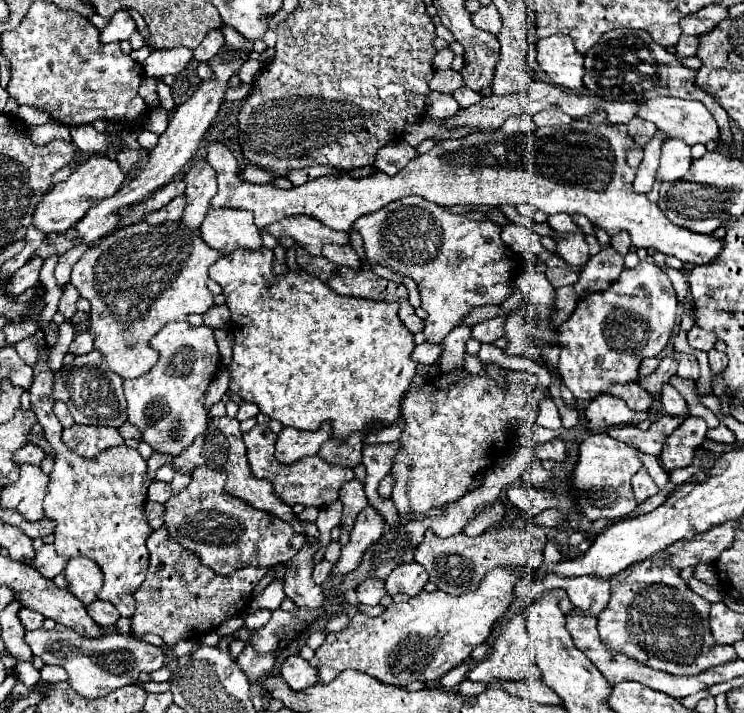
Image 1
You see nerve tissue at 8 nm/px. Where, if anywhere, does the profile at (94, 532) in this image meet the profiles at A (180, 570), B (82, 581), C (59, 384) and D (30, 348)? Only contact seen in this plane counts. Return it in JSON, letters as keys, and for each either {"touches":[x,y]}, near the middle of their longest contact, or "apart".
{"A":{"touches":[145,574]},"B":{"touches":[96,565]},"C":{"touches":[52,386]},"D":{"touches":[38,354]}}

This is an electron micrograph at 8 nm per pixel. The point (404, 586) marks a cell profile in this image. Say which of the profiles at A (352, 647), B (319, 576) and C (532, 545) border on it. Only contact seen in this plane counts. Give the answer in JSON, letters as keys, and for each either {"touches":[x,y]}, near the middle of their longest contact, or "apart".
{"A":{"touches":[409,595]},"B":"apart","C":{"touches":[424,569]}}

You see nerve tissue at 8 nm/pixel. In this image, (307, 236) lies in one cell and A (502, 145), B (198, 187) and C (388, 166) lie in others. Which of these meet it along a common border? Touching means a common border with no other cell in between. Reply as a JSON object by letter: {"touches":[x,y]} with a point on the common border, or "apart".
{"A":{"touches":[312,217]},"B":"apart","C":"apart"}

